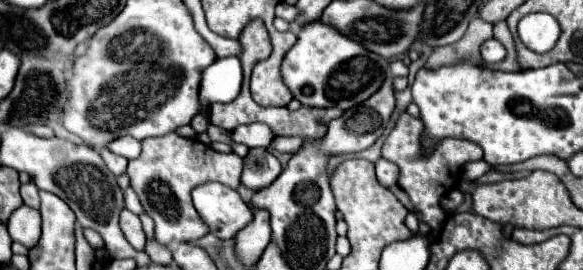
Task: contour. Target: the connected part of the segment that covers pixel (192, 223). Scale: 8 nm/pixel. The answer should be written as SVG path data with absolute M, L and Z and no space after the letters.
M175 132L159 138L145 138L141 144L143 152L139 158L129 162L127 174L145 212L155 220L155 238L161 244L199 240L209 232L209 226L195 212L195 206L191 202L191 190L207 182L219 182L237 188L241 184L243 158L233 152L215 152L211 146L195 138L183 138Z

